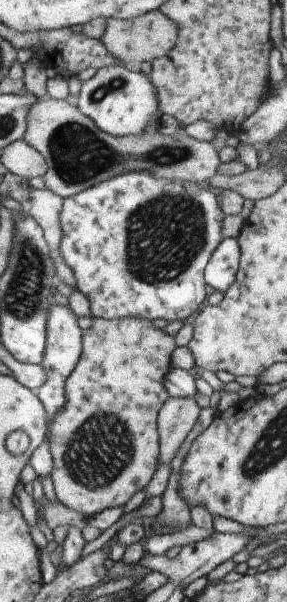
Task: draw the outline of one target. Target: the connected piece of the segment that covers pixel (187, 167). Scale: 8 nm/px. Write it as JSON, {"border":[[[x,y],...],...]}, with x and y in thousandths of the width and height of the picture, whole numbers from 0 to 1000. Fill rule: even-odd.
{"border":[[[143,163],[108,174],[77,231],[108,246],[118,246],[157,267],[160,281],[146,292],[153,312],[216,331],[453,286],[502,286],[540,299],[714,302],[756,287],[756,274],[770,271],[760,252],[742,249],[721,234],[686,234],[659,228],[638,216],[589,226],[547,219],[540,208],[526,206],[519,213],[474,224],[411,228],[359,219],[345,216],[341,209],[331,209],[314,196],[275,186],[247,166]]]}

